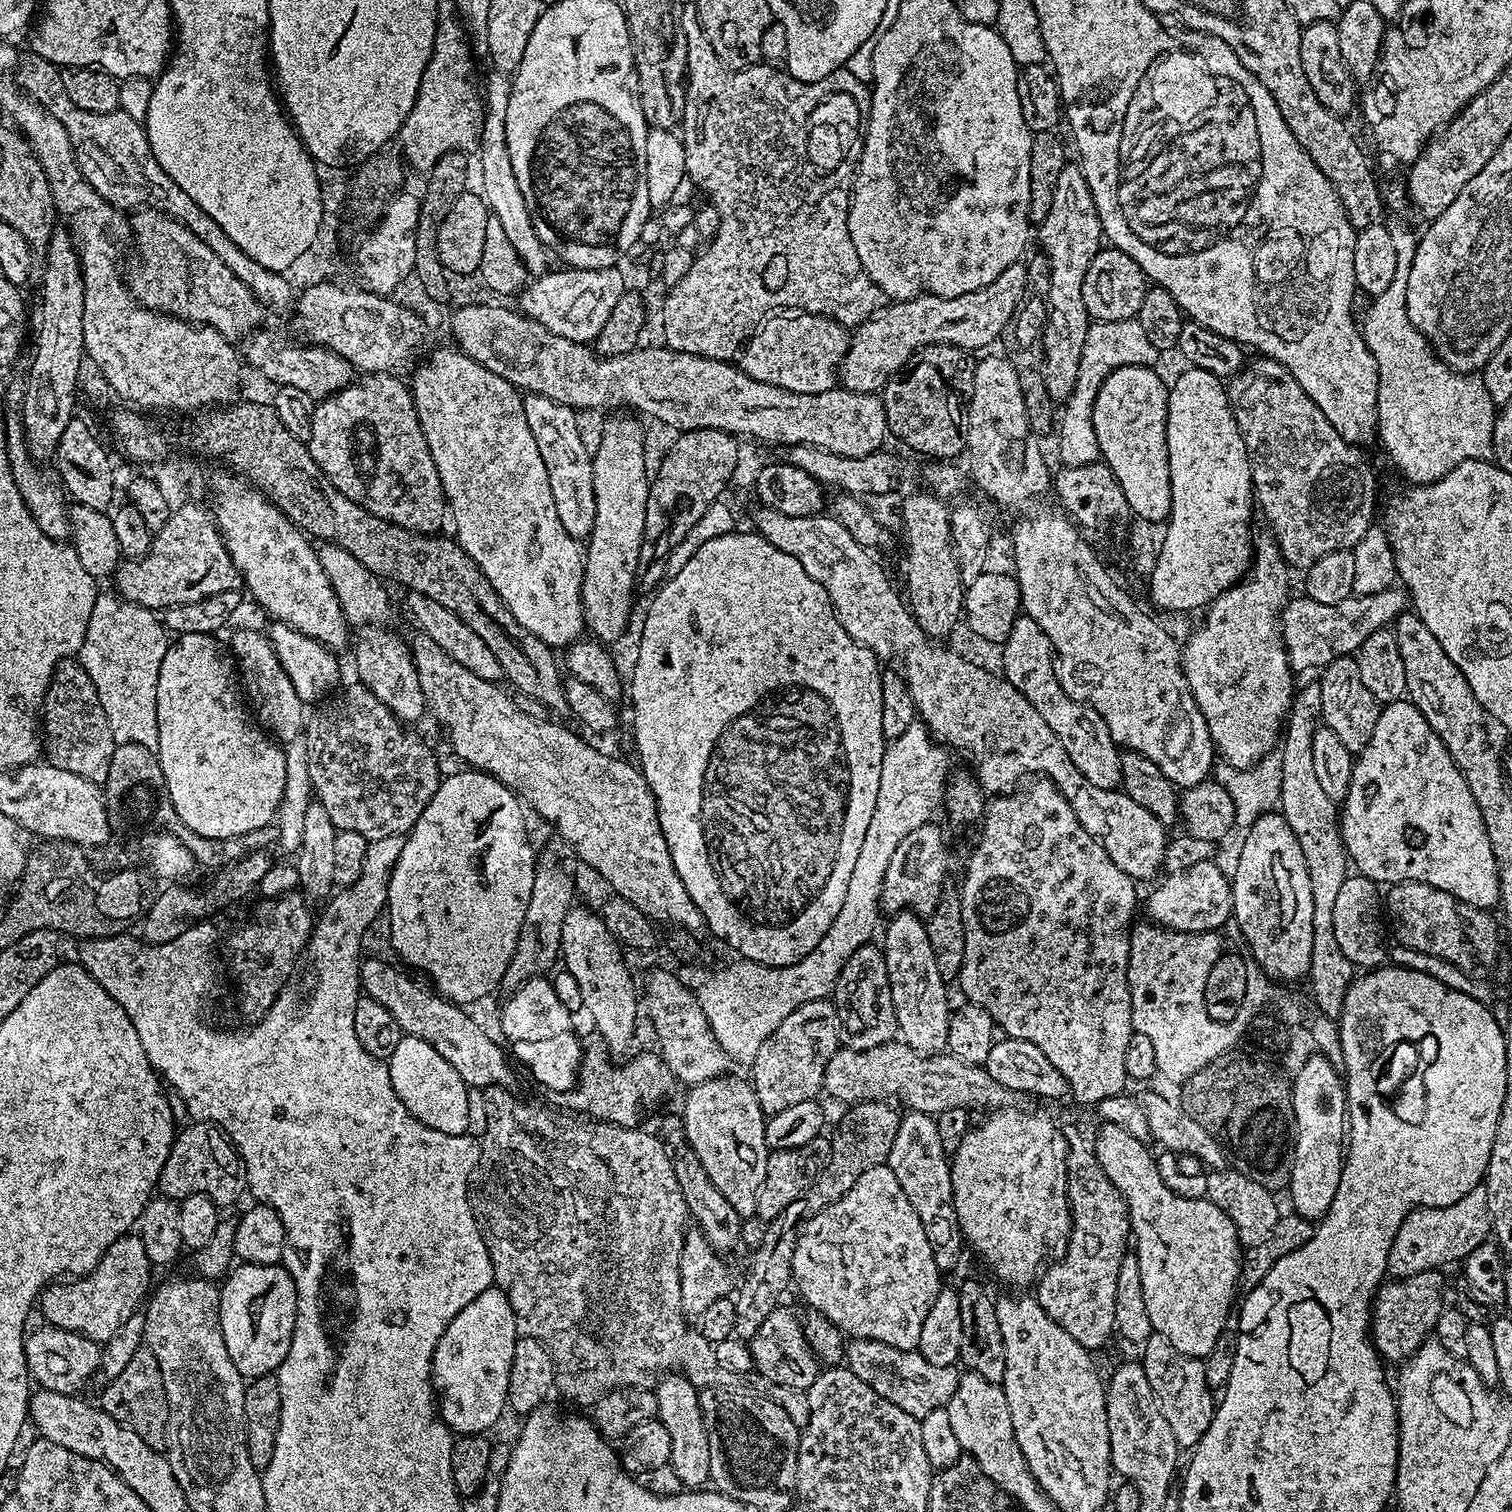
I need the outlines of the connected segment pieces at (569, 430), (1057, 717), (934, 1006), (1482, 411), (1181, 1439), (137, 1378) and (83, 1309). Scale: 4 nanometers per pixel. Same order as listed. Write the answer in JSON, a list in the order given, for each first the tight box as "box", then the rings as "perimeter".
[{"box":[524,396,595,541],"perimeter":[[[524,396],[526,422],[530,422],[530,434],[538,442],[538,454],[546,462],[546,474],[550,478],[550,494],[554,494],[554,506],[558,506],[558,518],[566,526],[566,534],[576,541],[583,541],[591,534],[595,518],[594,482],[592,476],[593,453],[584,445],[580,428],[576,425],[577,409],[554,402],[545,396]]]},{"box":[1002,614,1121,789],"perimeter":[[[1020,614],[1009,632],[1008,639],[1003,642],[1004,649],[1004,669],[1002,675],[1017,688],[1026,698],[1038,714],[1042,714],[1042,719],[1050,725],[1050,730],[1058,734],[1058,742],[1062,742],[1066,754],[1070,754],[1070,762],[1082,770],[1094,786],[1103,788],[1119,789],[1121,787],[1120,779],[1120,755],[1121,749],[1112,741],[1110,730],[1106,722],[1089,705],[1078,702],[1062,690],[1062,686],[1056,677],[1056,661],[1052,651],[1050,638],[1026,614]]]},{"box":[882,910,952,1055],"perimeter":[[[907,910],[895,913],[889,920],[882,947],[890,977],[897,1031],[903,1043],[910,1045],[916,1052],[939,1055],[948,1044],[952,1006],[948,1004],[947,983],[935,965],[927,925],[916,913]]]},{"box":[1362,220,1498,485],"perimeter":[[[1400,220],[1387,221],[1390,238],[1394,238],[1394,250],[1398,253],[1398,270],[1394,270],[1394,282],[1382,290],[1371,301],[1372,304],[1362,316],[1362,331],[1366,346],[1378,362],[1378,422],[1376,431],[1379,443],[1384,443],[1390,459],[1396,468],[1408,479],[1409,485],[1432,484],[1445,476],[1458,462],[1467,460],[1492,460],[1492,439],[1498,405],[1486,390],[1484,377],[1470,372],[1456,372],[1443,364],[1440,357],[1432,351],[1428,340],[1408,321],[1406,314],[1406,282],[1410,258],[1416,252],[1417,233],[1412,233]]]},{"box":[1140,1333,1217,1449],"perimeter":[[[1156,1333],[1147,1339],[1142,1346],[1142,1351],[1144,1352],[1140,1357],[1140,1363],[1158,1398],[1166,1423],[1170,1425],[1170,1434],[1174,1434],[1177,1445],[1181,1449],[1195,1449],[1202,1434],[1206,1434],[1206,1430],[1210,1430],[1212,1415],[1216,1412],[1217,1406],[1213,1389],[1209,1388],[1206,1382],[1204,1360],[1174,1350],[1174,1346],[1170,1346],[1170,1342],[1166,1342],[1166,1338],[1162,1338]]]},{"box":[98,1346,170,1450],"perimeter":[[[142,1346],[130,1358],[130,1363],[118,1378],[103,1385],[104,1393],[98,1399],[99,1407],[110,1414],[119,1424],[125,1424],[138,1433],[147,1444],[157,1450],[164,1450],[170,1444],[170,1410],[166,1386],[162,1382],[162,1370],[158,1358],[154,1358],[151,1348]]]},{"box":[38,1234,154,1342],"perimeter":[[[139,1234],[120,1236],[110,1250],[102,1254],[94,1271],[71,1282],[49,1284],[40,1293],[38,1312],[56,1328],[77,1332],[97,1342],[107,1342],[115,1338],[122,1326],[126,1326],[128,1319],[137,1315],[139,1308],[136,1307],[145,1303],[150,1292],[148,1283],[152,1280],[152,1272],[154,1266],[148,1260],[146,1246],[142,1246]]]}]

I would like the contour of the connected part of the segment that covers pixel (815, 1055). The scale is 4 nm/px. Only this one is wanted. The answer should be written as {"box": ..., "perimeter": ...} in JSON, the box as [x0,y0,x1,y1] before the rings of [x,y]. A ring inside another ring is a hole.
{"box":[750,999,841,1117],"perimeter":[[[831,999],[806,1002],[798,1006],[790,1018],[782,1018],[782,1026],[762,1042],[758,1058],[754,1058],[750,1066],[750,1083],[758,1094],[765,1117],[787,1110],[798,1102],[817,1099],[824,1086],[826,1062],[830,1062],[841,1044],[840,1019]]]}

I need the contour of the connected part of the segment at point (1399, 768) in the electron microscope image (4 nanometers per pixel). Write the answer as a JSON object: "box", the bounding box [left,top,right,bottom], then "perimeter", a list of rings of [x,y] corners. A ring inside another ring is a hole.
{"box":[1338,698,1499,910],"perimeter":[[[1401,698],[1381,707],[1378,722],[1374,722],[1374,734],[1370,734],[1370,742],[1366,742],[1364,749],[1355,757],[1350,778],[1350,790],[1342,802],[1342,811],[1339,813],[1338,821],[1340,836],[1344,839],[1344,851],[1348,854],[1351,867],[1359,875],[1375,881],[1376,884],[1391,886],[1407,880],[1426,882],[1438,890],[1446,890],[1450,894],[1454,894],[1459,900],[1475,908],[1492,910],[1499,905],[1498,866],[1494,852],[1490,850],[1490,838],[1486,834],[1486,826],[1482,822],[1482,810],[1478,810],[1478,802],[1474,802],[1474,794],[1470,794],[1470,786],[1466,786],[1464,774],[1458,770],[1454,758],[1450,758],[1450,750],[1446,750],[1442,738],[1438,738],[1438,734],[1434,734],[1434,730],[1430,730],[1430,722],[1426,722],[1426,718],[1422,718],[1422,714],[1412,705],[1411,700]]]}

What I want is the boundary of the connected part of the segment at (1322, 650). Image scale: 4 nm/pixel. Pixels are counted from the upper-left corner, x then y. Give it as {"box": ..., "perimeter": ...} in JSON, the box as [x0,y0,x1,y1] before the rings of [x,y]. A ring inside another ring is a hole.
{"box":[1308,586,1409,671],"perimeter":[[[1393,586],[1376,594],[1351,596],[1333,605],[1308,598],[1309,671],[1322,670],[1334,658],[1357,653],[1365,638],[1374,631],[1391,625],[1401,613],[1407,611],[1409,602],[1407,591],[1400,586]]]}

